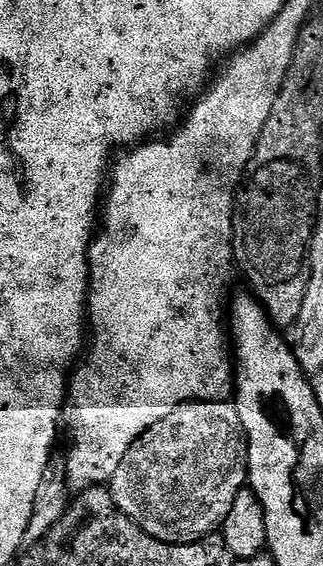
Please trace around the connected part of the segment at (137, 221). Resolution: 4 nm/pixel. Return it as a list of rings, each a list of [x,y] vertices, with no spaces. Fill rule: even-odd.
[[[259,39],[254,43],[230,54],[230,56],[226,58],[226,61],[227,66],[225,66],[219,74],[217,74],[218,72],[214,74],[214,77],[216,76],[215,82],[213,82],[211,86],[208,84],[206,88],[202,90],[204,93],[196,99],[195,106],[193,106],[191,110],[189,110],[190,108],[186,110],[181,124],[174,130],[176,133],[172,135],[171,141],[155,141],[159,139],[144,140],[142,143],[136,144],[134,147],[120,152],[118,156],[114,158],[113,164],[110,166],[109,180],[105,185],[105,196],[101,201],[101,212],[97,217],[97,228],[94,230],[90,246],[87,250],[87,311],[85,314],[85,325],[89,330],[89,344],[86,346],[81,360],[74,366],[73,372],[70,374],[67,383],[67,395],[63,402],[63,415],[61,418],[66,432],[67,429],[69,432],[71,432],[71,450],[68,451],[67,457],[65,456],[65,468],[67,471],[67,487],[72,494],[83,493],[87,489],[92,489],[95,485],[106,486],[108,483],[110,483],[110,481],[113,479],[113,475],[117,475],[117,467],[121,463],[121,459],[125,459],[125,455],[129,451],[129,447],[133,447],[133,443],[136,441],[136,439],[138,439],[138,437],[140,437],[140,435],[142,435],[145,431],[149,431],[149,427],[153,427],[153,423],[161,423],[161,419],[165,419],[165,415],[172,413],[172,411],[175,410],[177,406],[184,405],[186,401],[201,401],[204,403],[210,403],[212,401],[220,400],[220,398],[226,394],[223,392],[225,392],[226,389],[228,392],[229,386],[232,384],[233,361],[229,356],[229,333],[228,330],[227,333],[225,330],[223,330],[223,276],[226,275],[227,268],[232,268],[233,265],[233,238],[231,236],[231,232],[233,231],[233,219],[235,218],[235,195],[237,190],[240,188],[241,182],[247,172],[247,166],[251,163],[251,157],[247,153],[247,148],[255,147],[259,136],[261,136],[263,133],[263,128],[265,127],[265,123],[271,114],[271,108],[275,102],[275,97],[279,93],[279,86],[285,76],[284,70],[281,71],[279,69],[275,69],[275,65],[281,64],[282,61],[284,64],[285,57],[282,57],[282,55],[279,54],[273,46],[266,45],[266,43],[263,42],[263,39]]]

